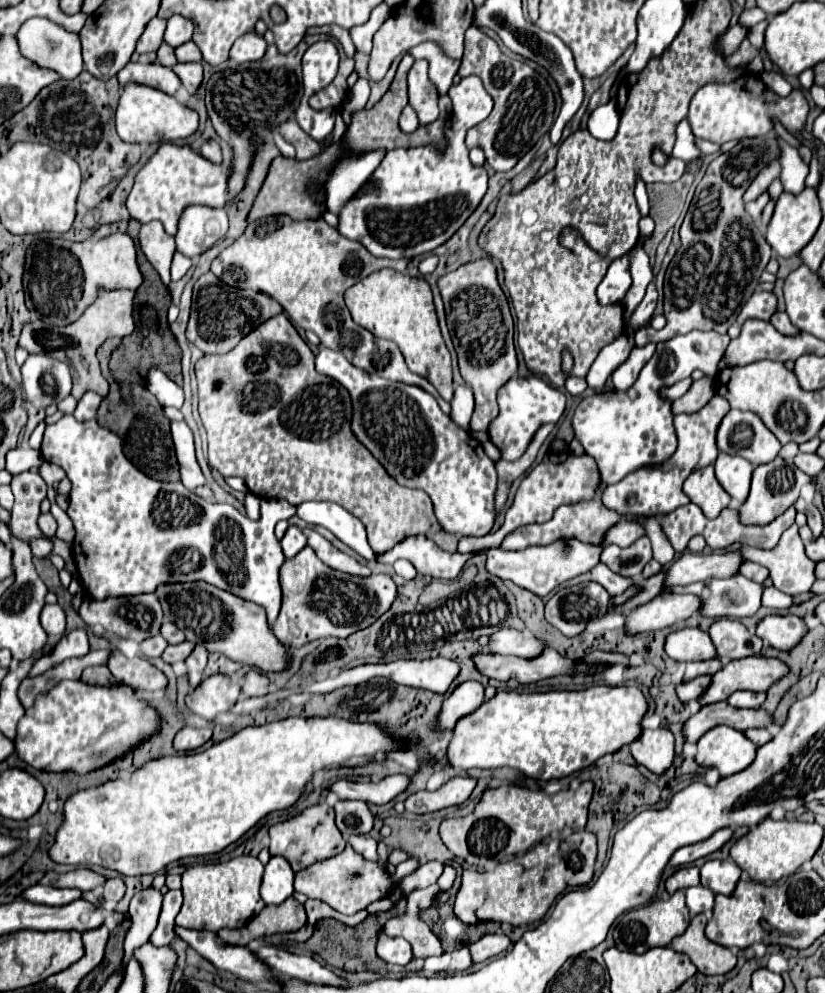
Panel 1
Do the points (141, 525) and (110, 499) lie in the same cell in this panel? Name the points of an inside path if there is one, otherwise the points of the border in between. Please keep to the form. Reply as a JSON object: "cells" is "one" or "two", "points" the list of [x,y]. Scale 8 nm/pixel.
{"cells":"one","points":[[141,517],[119,491]]}

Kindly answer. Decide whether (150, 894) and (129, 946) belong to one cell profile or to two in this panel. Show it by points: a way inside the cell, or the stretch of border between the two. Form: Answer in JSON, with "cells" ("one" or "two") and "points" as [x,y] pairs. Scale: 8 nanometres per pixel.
{"cells":"one","points":[[139,920]]}

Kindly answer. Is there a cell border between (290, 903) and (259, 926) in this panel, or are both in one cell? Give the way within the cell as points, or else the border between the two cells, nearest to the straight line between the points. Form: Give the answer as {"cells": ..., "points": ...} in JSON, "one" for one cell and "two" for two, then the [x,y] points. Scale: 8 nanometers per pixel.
{"cells":"one","points":[[275,915]]}

